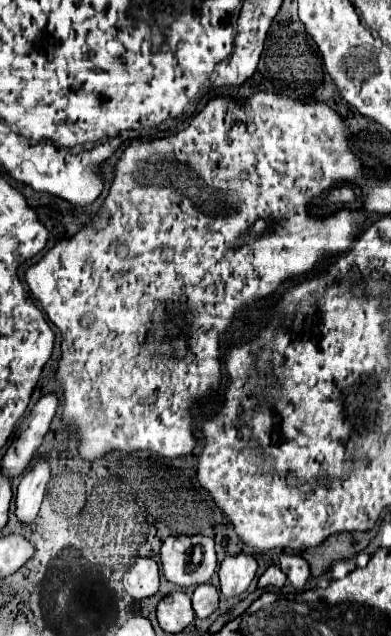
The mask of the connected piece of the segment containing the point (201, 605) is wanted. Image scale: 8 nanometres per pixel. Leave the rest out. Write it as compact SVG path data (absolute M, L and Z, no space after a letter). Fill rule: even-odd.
M198 585L192 593L192 605L198 619L210 617L218 607L218 591L212 585Z

